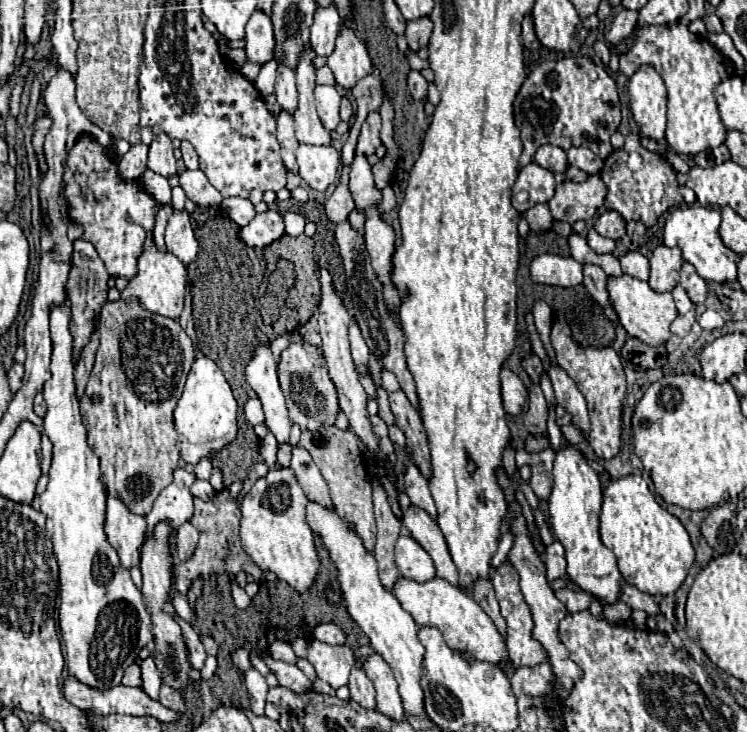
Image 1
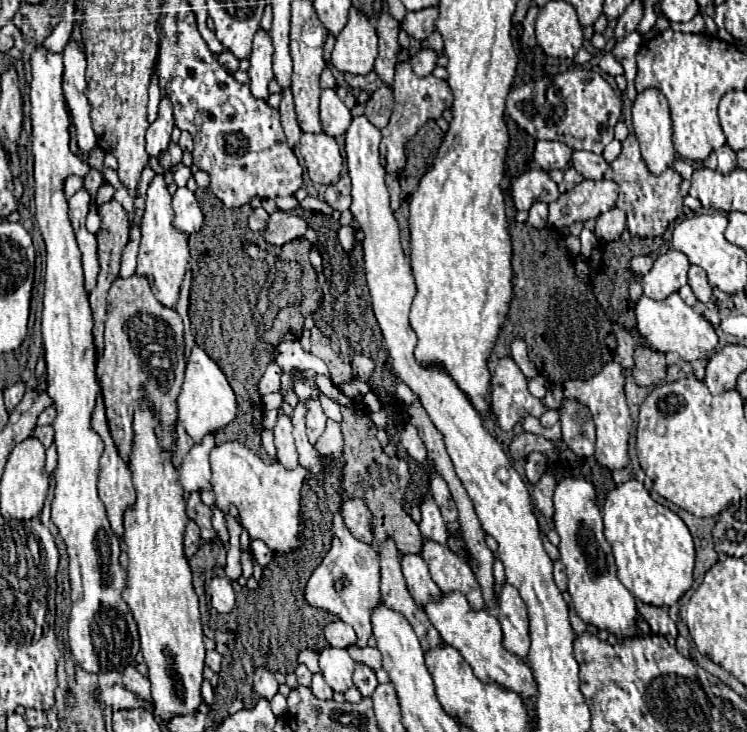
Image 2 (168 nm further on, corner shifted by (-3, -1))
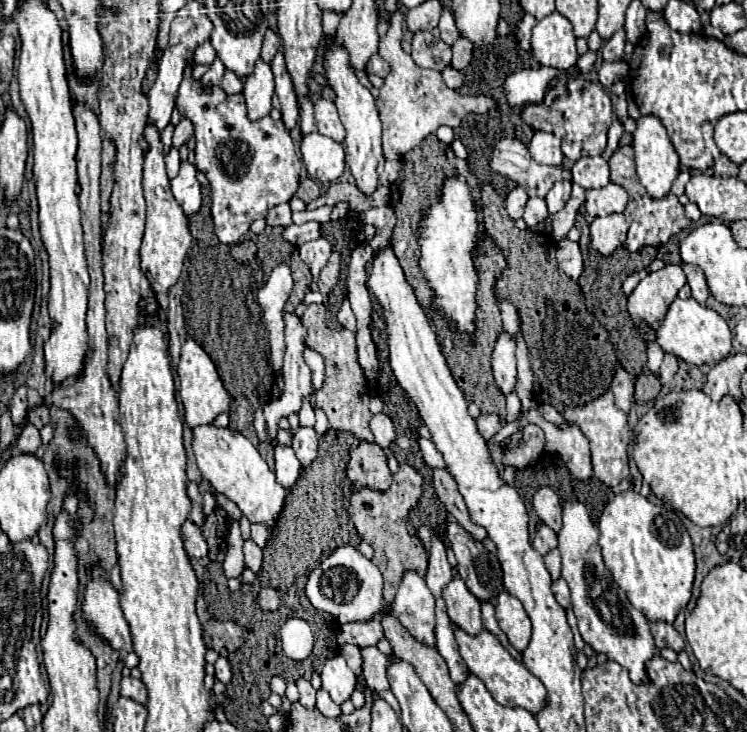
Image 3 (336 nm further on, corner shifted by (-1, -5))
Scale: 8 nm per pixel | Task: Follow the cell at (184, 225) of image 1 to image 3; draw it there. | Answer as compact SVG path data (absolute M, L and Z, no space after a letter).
M189 159L181 161L177 177L171 179L171 191L173 191L175 199L179 201L179 205L183 207L187 217L191 217L199 211L201 189L199 189L199 181L197 181L197 167Z

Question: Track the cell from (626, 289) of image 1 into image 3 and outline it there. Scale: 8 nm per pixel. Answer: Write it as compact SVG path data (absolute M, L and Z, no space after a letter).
M693 297L689 299L675 299L657 329L657 343L665 353L673 353L675 357L683 359L689 365L711 365L725 359L731 351L731 329L727 321L713 309L699 305Z

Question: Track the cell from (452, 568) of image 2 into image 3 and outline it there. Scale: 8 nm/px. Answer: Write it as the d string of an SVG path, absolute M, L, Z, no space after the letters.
M455 577L445 589L443 597L447 603L449 619L463 629L467 635L477 635L483 631L481 623L481 603L479 599L465 587L463 579Z

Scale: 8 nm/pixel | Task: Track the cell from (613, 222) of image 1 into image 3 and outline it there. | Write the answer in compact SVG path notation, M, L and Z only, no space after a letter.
M622 213L595 217L591 223L591 247L601 255L611 255L625 243L627 221Z

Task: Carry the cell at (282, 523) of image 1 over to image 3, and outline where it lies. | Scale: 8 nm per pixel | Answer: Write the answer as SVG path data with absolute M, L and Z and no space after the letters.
M213 423L199 425L193 429L193 453L203 479L207 479L219 493L235 501L251 523L265 523L269 529L273 529L275 515L279 515L283 509L287 489L275 481L275 473L267 467L247 437L231 431L229 427L215 427Z

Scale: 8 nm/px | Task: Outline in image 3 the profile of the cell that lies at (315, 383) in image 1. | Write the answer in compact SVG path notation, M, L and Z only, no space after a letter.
M299 427L297 433L293 435L291 447L303 467L307 467L317 457L317 441L319 441L319 435L315 433L315 429L309 429L309 427Z

